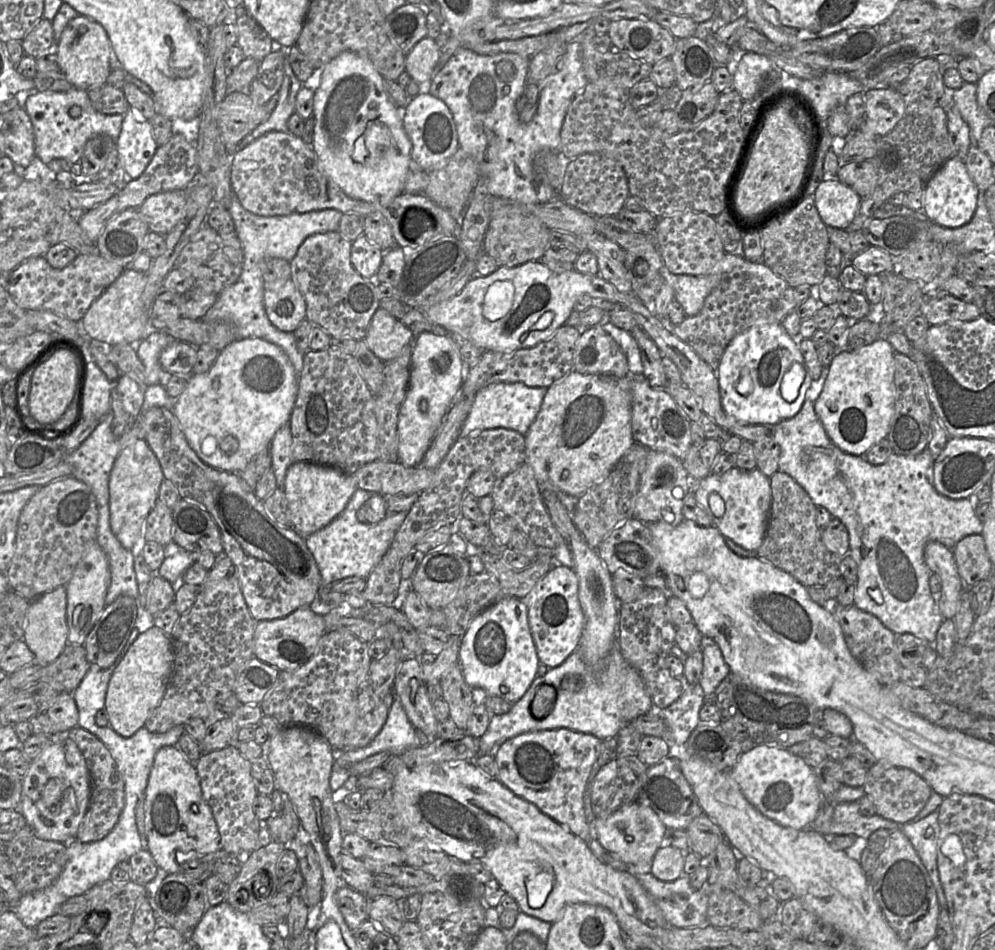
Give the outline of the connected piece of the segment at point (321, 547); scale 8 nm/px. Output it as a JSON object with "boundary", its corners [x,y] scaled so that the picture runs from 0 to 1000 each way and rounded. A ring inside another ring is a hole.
{"boundary":[[[359,514],[343,541],[308,566],[308,574],[320,595],[325,618],[333,617],[335,614],[353,606],[369,608],[390,580],[398,560],[407,547],[410,539],[389,538],[388,544],[381,551],[361,549],[359,547],[360,536],[376,519]]]}

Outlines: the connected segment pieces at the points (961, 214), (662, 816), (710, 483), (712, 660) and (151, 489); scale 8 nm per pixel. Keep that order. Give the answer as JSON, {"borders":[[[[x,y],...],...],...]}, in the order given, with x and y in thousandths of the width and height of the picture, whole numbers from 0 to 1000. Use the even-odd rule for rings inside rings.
{"borders":[[[[957,164],[943,178],[930,195],[928,223],[948,239],[963,240],[974,235],[980,224],[984,199],[975,186],[970,168]]],[[[669,797],[664,802],[652,806],[640,818],[643,824],[640,843],[653,849],[669,872],[689,874],[694,864],[707,856],[693,825],[684,812],[681,798]]],[[[738,491],[726,500],[714,499],[696,509],[697,523],[714,545],[716,553],[729,566],[735,567],[739,573],[759,583],[767,571],[773,547],[775,534],[773,503],[760,492],[748,495]],[[715,519],[720,519],[729,529],[730,537],[725,545],[719,544],[714,536],[712,523]]],[[[710,676],[706,684],[707,704],[703,721],[709,731],[719,728],[724,718],[734,708],[725,684],[718,676]]],[[[145,462],[125,472],[115,486],[110,505],[111,555],[122,574],[132,579],[135,585],[145,563],[146,547],[159,525],[164,505],[161,487]]]]}

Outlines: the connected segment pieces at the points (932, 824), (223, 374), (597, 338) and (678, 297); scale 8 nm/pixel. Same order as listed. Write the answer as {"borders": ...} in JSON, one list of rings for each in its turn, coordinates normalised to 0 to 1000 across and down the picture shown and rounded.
{"borders":[[[[937,855],[923,864],[906,868],[906,873],[918,889],[928,911],[932,915],[941,937],[946,957],[952,956],[950,938],[942,912],[942,887],[944,881],[944,855]]],[[[261,356],[238,357],[220,371],[209,392],[188,398],[188,406],[175,422],[173,433],[200,483],[215,494],[235,498],[248,493],[257,479],[270,473],[278,454],[290,445],[298,416],[298,395],[282,366]]],[[[603,342],[584,348],[578,362],[576,389],[620,398],[633,396],[627,371]]],[[[729,266],[728,271],[708,289],[677,289],[668,282],[668,297],[676,302],[677,314],[685,322],[688,332],[694,334],[703,329],[709,315],[722,300],[726,291],[749,275],[745,267]]]]}

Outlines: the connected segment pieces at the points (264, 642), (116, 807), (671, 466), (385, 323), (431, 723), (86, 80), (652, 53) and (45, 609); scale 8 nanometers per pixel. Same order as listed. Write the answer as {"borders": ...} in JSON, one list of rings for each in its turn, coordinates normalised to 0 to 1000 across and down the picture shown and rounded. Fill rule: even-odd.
{"borders":[[[[307,638],[285,651],[259,654],[255,663],[254,688],[260,696],[281,707],[295,705],[315,692],[323,672],[329,665],[326,647]]],[[[76,764],[71,767],[66,775],[71,778],[81,791],[90,820],[89,846],[75,883],[82,887],[97,886],[107,881],[120,863],[126,845],[125,820],[109,787],[95,774]]],[[[654,474],[643,502],[636,545],[648,552],[668,548],[680,554],[687,546],[685,535],[694,516],[694,503],[685,486],[674,478]]],[[[382,323],[367,355],[370,366],[386,382],[399,377],[415,357],[417,353],[410,343]]],[[[407,693],[400,702],[396,717],[396,735],[403,739],[418,768],[425,771],[432,779],[439,777],[440,759],[418,693]]],[[[84,16],[72,20],[56,45],[60,75],[74,93],[89,95],[108,88],[112,75],[113,47],[106,29]]],[[[615,21],[610,37],[617,52],[654,68],[673,61],[678,53],[679,40],[657,21]]],[[[59,617],[34,633],[29,634],[23,675],[33,686],[36,698],[47,700],[54,697],[68,678],[66,618]]]]}

